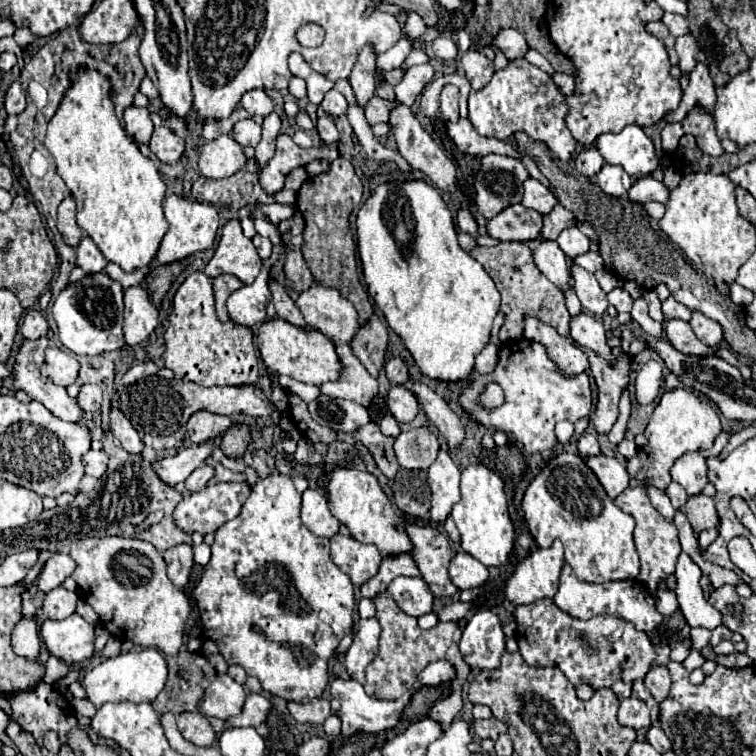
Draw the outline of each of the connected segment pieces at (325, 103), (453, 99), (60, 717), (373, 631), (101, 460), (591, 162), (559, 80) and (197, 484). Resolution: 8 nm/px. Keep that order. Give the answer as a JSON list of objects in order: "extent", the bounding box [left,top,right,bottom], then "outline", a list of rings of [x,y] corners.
[{"extent":[320,90,348,118],"outline":[[[330,90],[326,96],[324,96],[324,100],[322,100],[322,104],[320,104],[322,108],[324,108],[324,112],[326,114],[330,114],[330,116],[334,116],[334,118],[338,118],[338,116],[342,116],[342,114],[346,114],[346,108],[348,108],[348,102],[346,102],[346,98],[338,92],[338,90]]]},{"extent":[440,86,460,122],"outline":[[[444,86],[442,94],[440,94],[440,114],[444,120],[450,122],[458,122],[460,114],[458,114],[458,88],[456,86]]]},{"extent":[10,682,78,746],"outline":[[[40,682],[34,690],[28,692],[18,692],[16,696],[10,696],[10,704],[12,704],[12,720],[18,722],[22,726],[22,730],[32,732],[32,736],[38,740],[38,744],[42,746],[42,736],[48,730],[56,730],[56,732],[68,732],[70,728],[78,726],[77,718],[73,718],[72,709],[66,698],[50,684]]]},{"extent":[344,618,380,684],"outline":[[[376,618],[360,620],[360,630],[358,630],[350,650],[346,652],[346,658],[344,658],[346,672],[360,684],[364,684],[366,666],[378,654],[378,636],[380,636],[380,624]]]},{"extent":[82,450,108,478],"outline":[[[90,450],[86,456],[82,456],[82,464],[84,464],[88,476],[100,478],[106,472],[108,456],[106,456],[104,450]]]},{"extent":[576,146,604,178],"outline":[[[594,146],[582,150],[576,156],[576,170],[582,172],[584,176],[588,176],[588,178],[594,178],[600,172],[602,166],[604,166],[604,158],[602,158],[602,154]]]},{"extent":[552,74,576,96],"outline":[[[554,74],[552,76],[554,82],[558,84],[558,88],[562,90],[562,94],[570,96],[576,92],[576,82],[574,82],[574,76],[568,76],[568,74]]]},{"extent":[184,464,214,492],"outline":[[[202,464],[200,468],[196,468],[196,470],[194,470],[186,480],[184,480],[184,484],[186,484],[186,488],[188,488],[190,492],[200,492],[212,476],[214,476],[212,466]]]}]

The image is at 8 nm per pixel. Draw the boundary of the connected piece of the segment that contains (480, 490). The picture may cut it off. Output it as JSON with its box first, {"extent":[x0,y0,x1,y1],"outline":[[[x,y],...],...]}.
{"extent":[450,464,516,568],"outline":[[[482,464],[468,466],[462,472],[460,492],[462,492],[462,500],[454,504],[450,516],[458,526],[462,550],[474,556],[476,560],[480,560],[488,568],[504,564],[514,548],[516,534],[514,534],[514,524],[510,520],[510,514],[508,514],[508,502],[506,502],[502,478]]]}

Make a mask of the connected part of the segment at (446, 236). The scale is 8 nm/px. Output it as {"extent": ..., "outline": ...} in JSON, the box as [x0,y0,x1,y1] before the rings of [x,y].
{"extent":[356,180,500,382],"outline":[[[424,180],[380,184],[358,210],[356,236],[368,294],[412,352],[422,374],[448,382],[466,380],[474,370],[474,356],[492,338],[492,320],[500,310],[500,292],[482,264],[460,248],[452,214],[440,192]]]}

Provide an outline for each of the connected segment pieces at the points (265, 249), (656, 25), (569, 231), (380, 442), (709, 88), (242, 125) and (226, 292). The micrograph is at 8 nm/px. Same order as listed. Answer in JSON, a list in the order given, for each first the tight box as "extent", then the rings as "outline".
[{"extent":[252,234,272,260],"outline":[[[256,234],[252,240],[254,240],[254,246],[256,246],[260,258],[262,258],[262,260],[268,260],[270,254],[272,254],[272,244],[270,244],[270,240],[268,240],[268,238],[262,238],[260,234]]]},{"extent":[646,22,678,64],"outline":[[[648,22],[646,24],[646,30],[664,42],[664,46],[666,46],[666,50],[670,54],[670,62],[672,64],[678,62],[676,60],[676,50],[674,50],[674,36],[668,32],[668,28],[664,26],[664,22]]]},{"extent":[558,226,590,258],"outline":[[[576,226],[562,230],[560,236],[558,236],[558,244],[560,244],[560,250],[562,250],[568,258],[576,258],[578,254],[588,252],[588,248],[590,248],[588,238],[586,238]]]},{"extent":[341,421,400,478],"outline":[[[370,421],[355,433],[343,435],[341,440],[348,443],[360,442],[364,444],[374,456],[378,468],[382,470],[382,474],[386,478],[394,478],[396,472],[400,470],[400,464],[396,460],[394,448],[392,448],[394,446],[394,438],[392,436],[384,436],[380,432],[378,423]]]},{"extent":[666,64,714,122],"outline":[[[696,64],[694,72],[690,74],[690,86],[684,90],[682,102],[678,106],[678,110],[672,110],[666,114],[666,122],[680,122],[686,112],[690,112],[692,106],[702,104],[706,110],[712,112],[714,108],[714,82],[708,74],[708,68],[704,64]]]},{"extent":[232,118,260,146],"outline":[[[252,118],[238,120],[232,128],[232,136],[240,146],[256,146],[260,140],[260,124],[256,124]]]},{"extent":[212,274,244,322],"outline":[[[230,274],[216,276],[216,278],[212,280],[212,284],[214,284],[214,294],[216,294],[216,312],[218,312],[218,318],[220,318],[222,322],[226,322],[226,320],[228,320],[226,298],[228,298],[234,290],[242,288],[244,284],[242,284],[236,276],[230,276]]]}]

